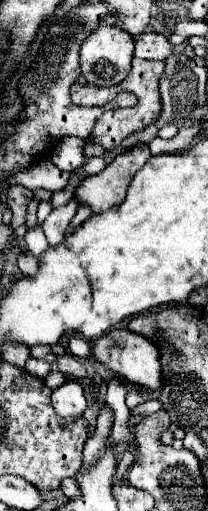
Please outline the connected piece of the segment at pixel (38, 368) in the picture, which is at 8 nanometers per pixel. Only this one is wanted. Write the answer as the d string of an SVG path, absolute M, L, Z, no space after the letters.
M30 357L30 359L26 361L24 369L26 369L28 373L32 373L32 375L36 375L36 377L42 377L42 379L44 379L44 377L50 373L52 365L50 365L50 363L46 363L44 359L34 359L34 357Z

